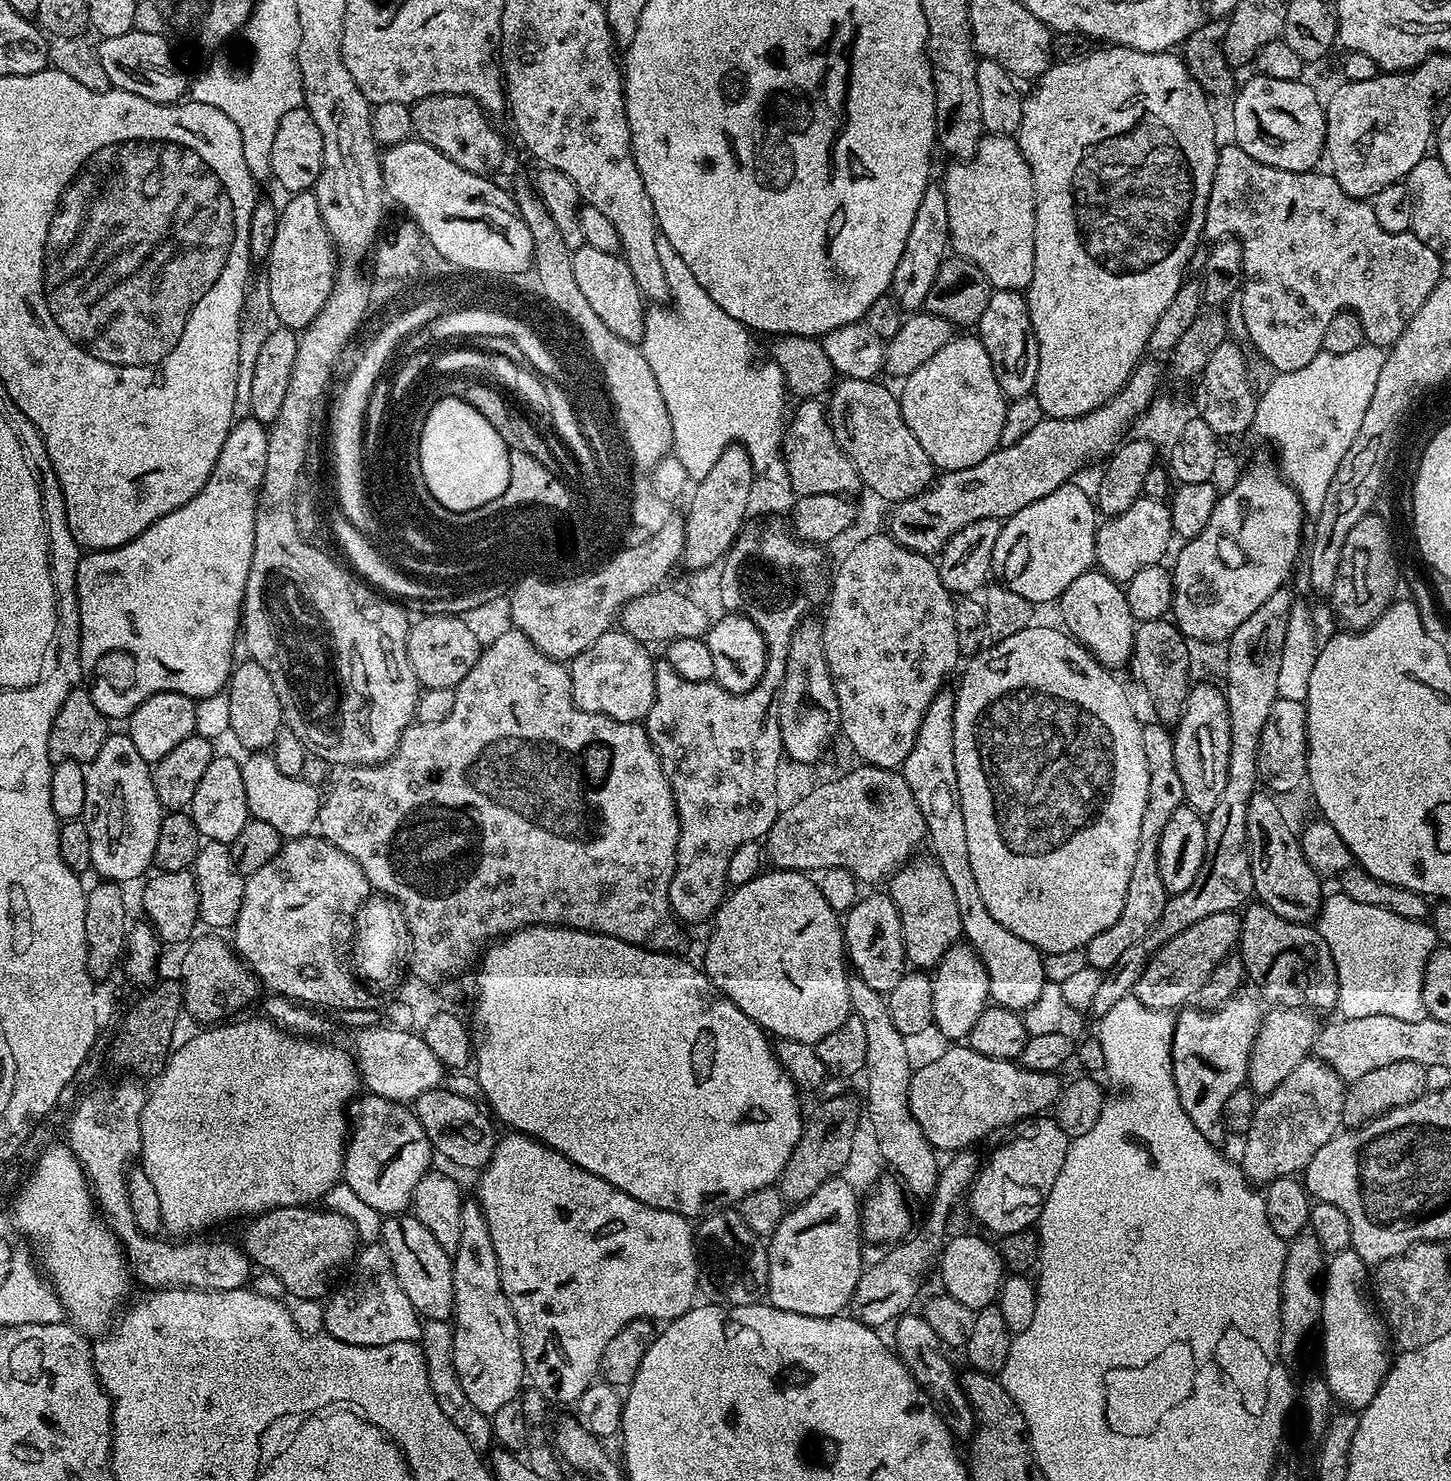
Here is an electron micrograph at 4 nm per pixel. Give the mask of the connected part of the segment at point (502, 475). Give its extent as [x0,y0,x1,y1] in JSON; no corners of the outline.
[420,394,508,508]

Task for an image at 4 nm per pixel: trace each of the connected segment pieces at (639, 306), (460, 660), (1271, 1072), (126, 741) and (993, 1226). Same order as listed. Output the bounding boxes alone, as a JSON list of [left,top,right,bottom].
[[572,247,646,342],[406,614,482,688],[1246,1006,1318,1098],[81,732,164,884],[966,1114,1070,1234]]

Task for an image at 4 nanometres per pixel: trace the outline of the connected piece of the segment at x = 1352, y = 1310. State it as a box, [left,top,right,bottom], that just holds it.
[1319,1250,1390,1410]

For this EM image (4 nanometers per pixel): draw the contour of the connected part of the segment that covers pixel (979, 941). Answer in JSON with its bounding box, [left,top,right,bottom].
[902,690,1046,1013]

